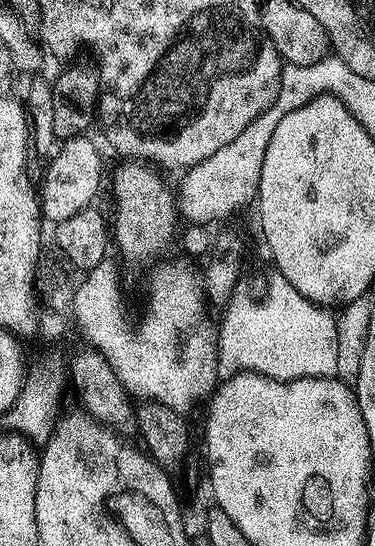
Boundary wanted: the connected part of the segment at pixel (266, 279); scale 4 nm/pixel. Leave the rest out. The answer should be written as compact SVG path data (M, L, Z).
M276 270L270 272L253 272L242 275L241 281L235 286L235 290L231 294L229 303L223 309L225 317L221 320L221 333L218 331L215 336L215 345L217 352L217 374L221 378L240 377L242 374L256 374L259 377L265 377L269 381L300 381L300 380L324 380L326 378L336 377L337 363L339 362L339 346L337 345L337 321L334 313L328 307L320 304L313 304L307 298L303 298L303 294L299 294L299 290L295 290L295 286L291 286L291 282L287 282L287 278L283 278L283 274Z

